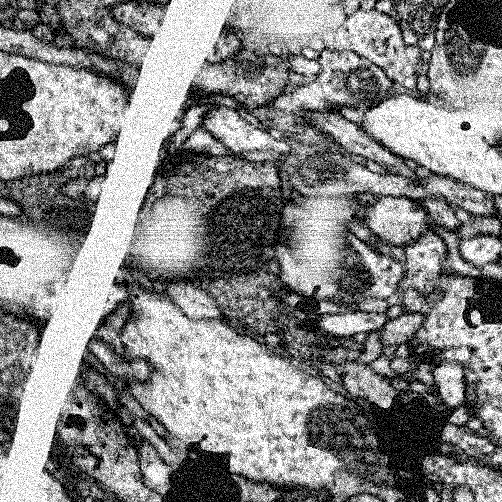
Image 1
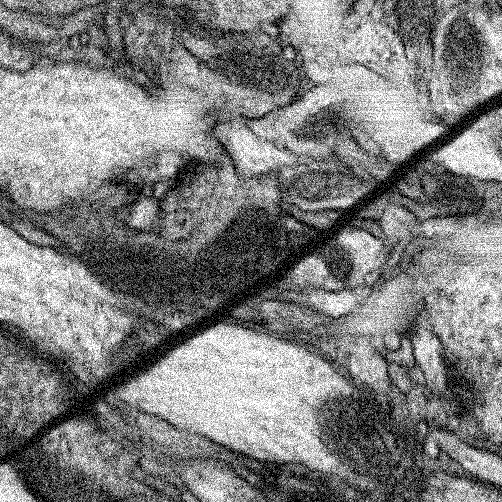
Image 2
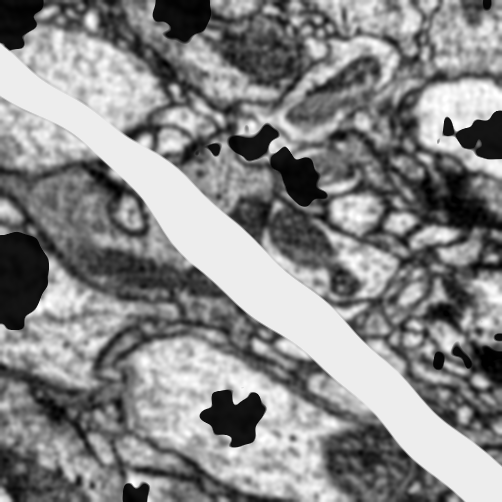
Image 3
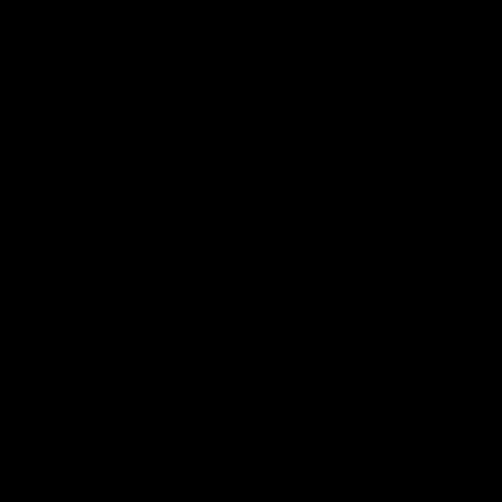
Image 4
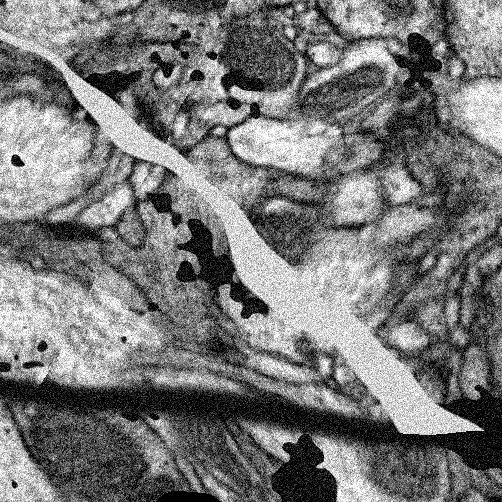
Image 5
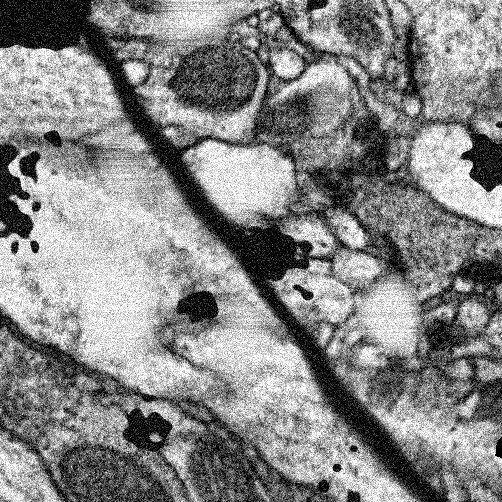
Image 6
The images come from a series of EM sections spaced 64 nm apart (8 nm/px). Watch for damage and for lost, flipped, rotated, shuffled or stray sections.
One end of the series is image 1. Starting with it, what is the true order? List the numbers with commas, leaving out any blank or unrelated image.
1, 2, 3, 5, 6

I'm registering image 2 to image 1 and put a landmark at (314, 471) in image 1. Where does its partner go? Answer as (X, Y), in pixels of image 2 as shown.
(291, 446)

